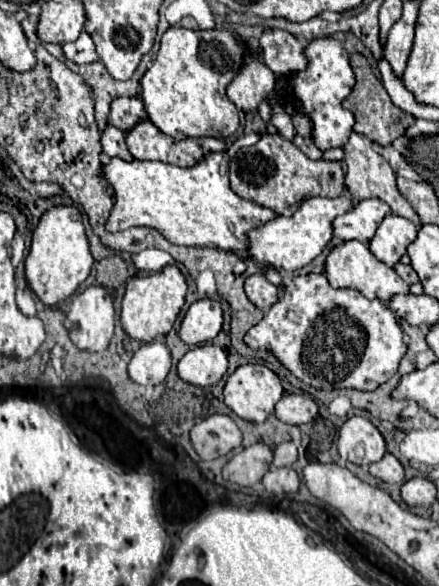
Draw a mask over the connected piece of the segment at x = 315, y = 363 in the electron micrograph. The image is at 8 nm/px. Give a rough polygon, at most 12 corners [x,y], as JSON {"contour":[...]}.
{"contour":[[296,276],[244,336],[314,388],[376,390],[392,310]]}

